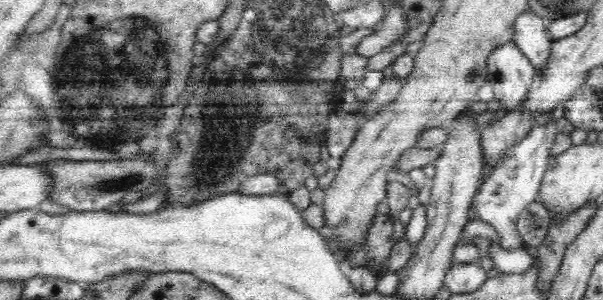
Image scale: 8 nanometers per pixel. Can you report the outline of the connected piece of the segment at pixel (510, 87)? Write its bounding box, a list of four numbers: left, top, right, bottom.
[487,44,536,112]

